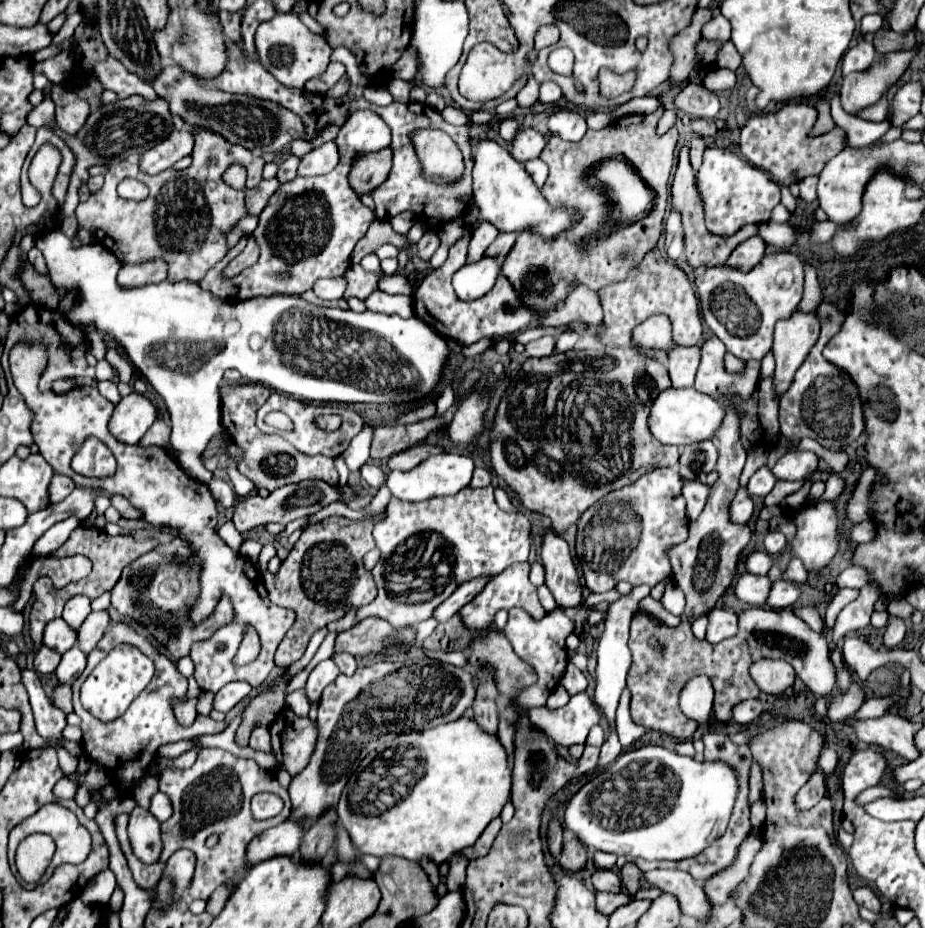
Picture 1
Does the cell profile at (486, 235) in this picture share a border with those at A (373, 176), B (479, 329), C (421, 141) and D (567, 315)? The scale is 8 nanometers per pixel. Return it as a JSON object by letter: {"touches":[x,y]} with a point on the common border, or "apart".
{"A":"apart","B":{"touches":[468,246]},"C":"apart","D":"apart"}

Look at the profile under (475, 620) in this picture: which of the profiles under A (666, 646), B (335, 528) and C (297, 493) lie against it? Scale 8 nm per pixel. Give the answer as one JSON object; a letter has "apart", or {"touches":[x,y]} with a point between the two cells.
{"A":"apart","B":"apart","C":"apart"}

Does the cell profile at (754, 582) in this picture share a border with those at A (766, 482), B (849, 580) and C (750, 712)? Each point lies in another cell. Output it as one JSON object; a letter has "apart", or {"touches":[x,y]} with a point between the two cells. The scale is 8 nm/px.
{"A":"apart","B":"apart","C":"apart"}

